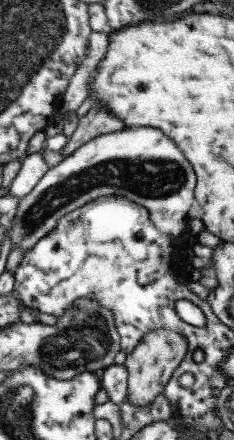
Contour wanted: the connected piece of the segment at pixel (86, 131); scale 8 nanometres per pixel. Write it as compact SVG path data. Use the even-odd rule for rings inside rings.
M92 105L87 113L77 120L77 123L66 144L58 151L62 157L71 154L80 145L84 145L86 141L90 141L98 135L120 131L125 127L120 119L116 119L100 105Z

